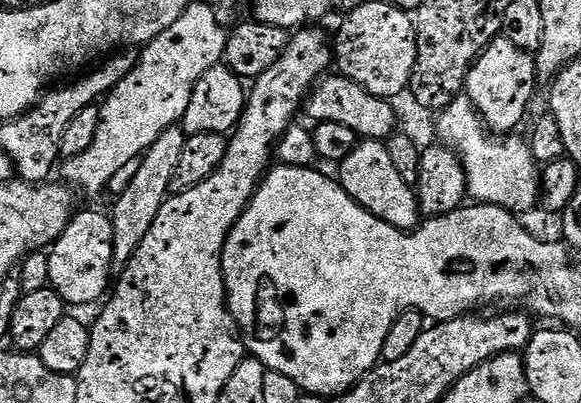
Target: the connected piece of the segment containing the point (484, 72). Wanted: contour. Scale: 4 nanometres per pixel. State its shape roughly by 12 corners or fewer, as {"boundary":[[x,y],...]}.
{"boundary":[[500,35],[464,93],[491,133],[510,135],[540,82],[535,54]]}

